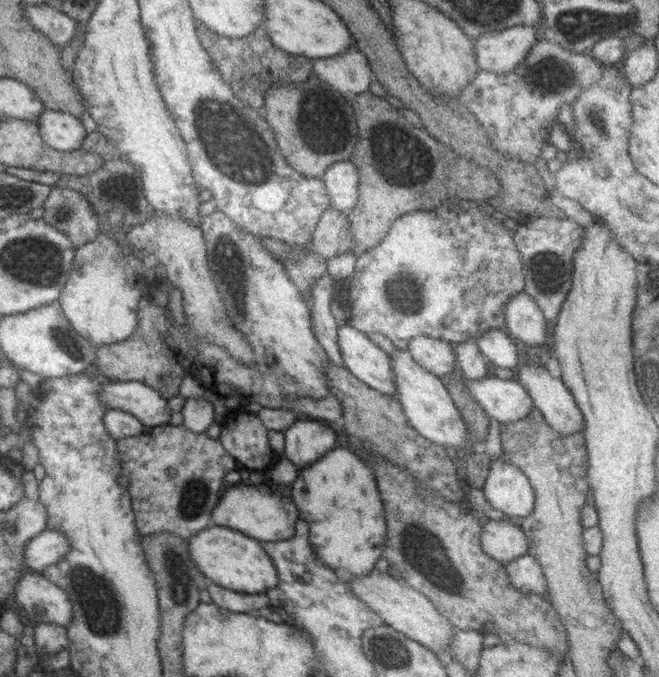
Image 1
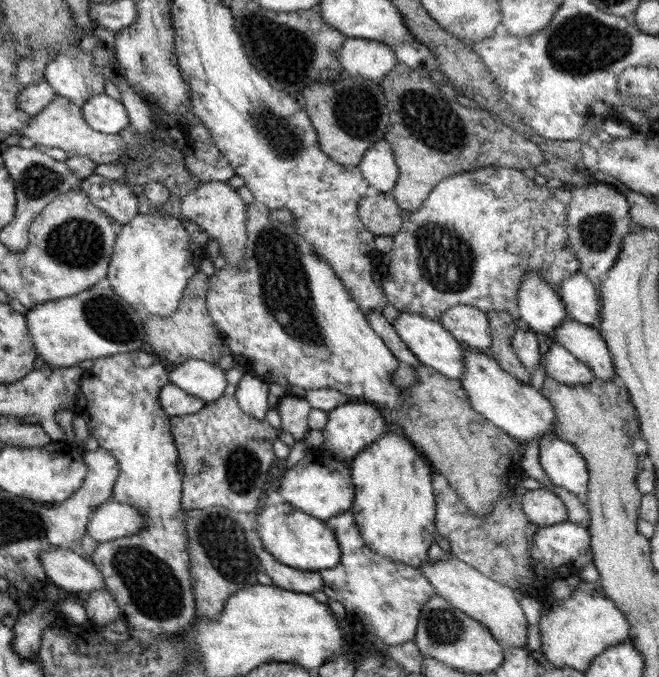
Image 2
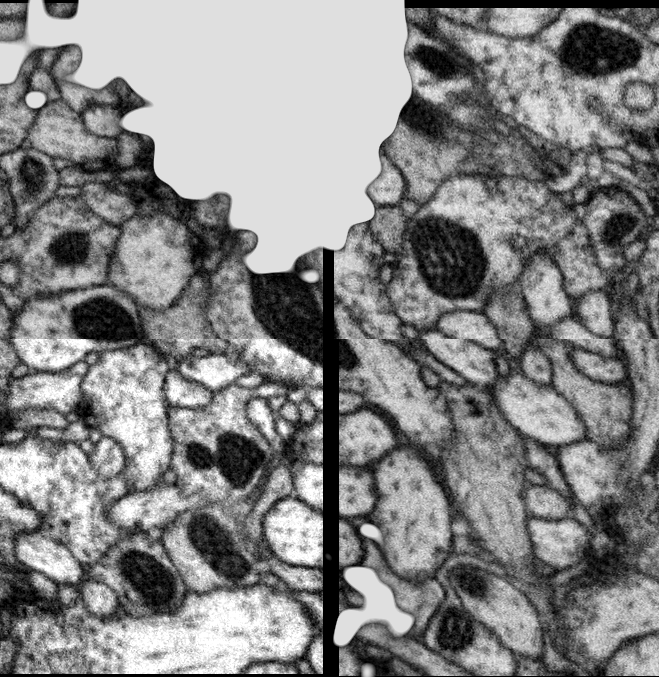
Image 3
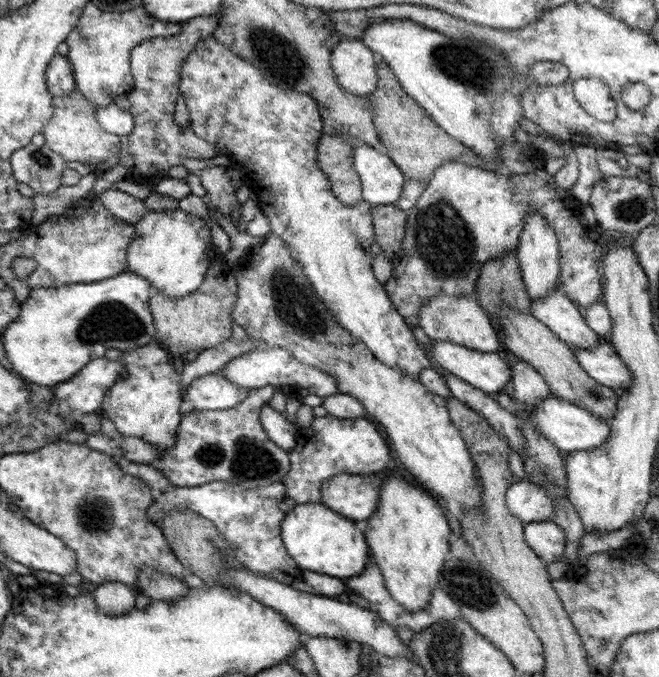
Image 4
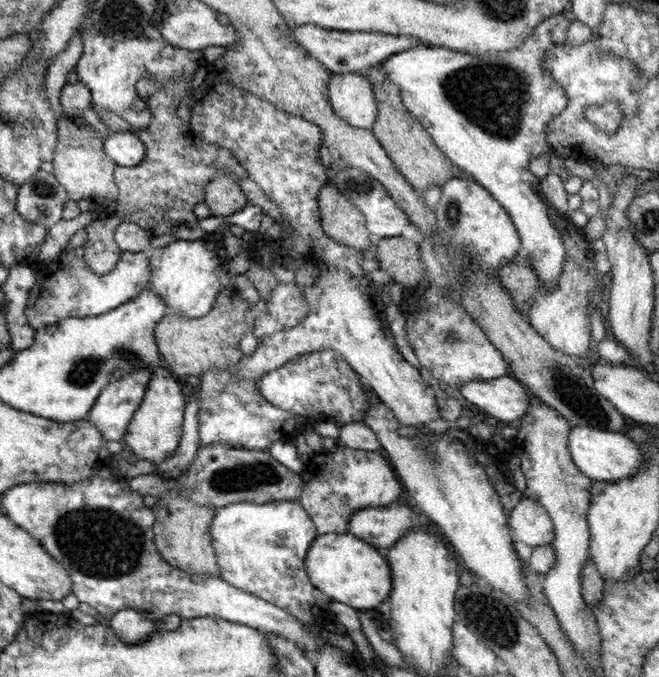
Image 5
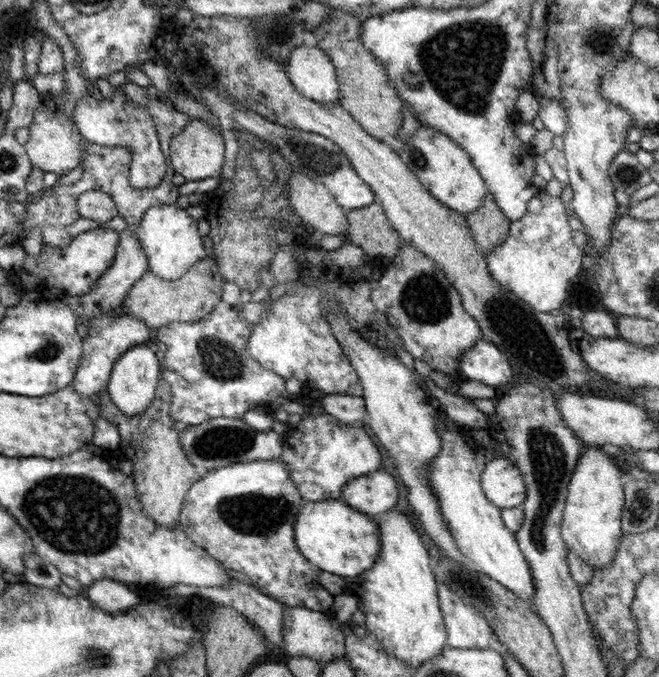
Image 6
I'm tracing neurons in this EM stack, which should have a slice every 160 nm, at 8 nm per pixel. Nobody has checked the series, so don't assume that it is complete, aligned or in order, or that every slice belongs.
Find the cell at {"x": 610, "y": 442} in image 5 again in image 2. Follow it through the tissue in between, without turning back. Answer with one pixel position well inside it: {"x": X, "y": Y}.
{"x": 520, "y": 410}

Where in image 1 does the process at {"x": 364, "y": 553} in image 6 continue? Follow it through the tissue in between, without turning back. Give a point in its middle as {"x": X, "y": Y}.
{"x": 227, "y": 558}

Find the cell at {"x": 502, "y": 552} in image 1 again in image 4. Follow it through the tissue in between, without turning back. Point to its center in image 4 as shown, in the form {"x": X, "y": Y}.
{"x": 531, "y": 502}

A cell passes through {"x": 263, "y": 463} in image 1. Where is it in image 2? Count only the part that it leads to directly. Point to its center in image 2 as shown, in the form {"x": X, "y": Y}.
{"x": 295, "y": 410}

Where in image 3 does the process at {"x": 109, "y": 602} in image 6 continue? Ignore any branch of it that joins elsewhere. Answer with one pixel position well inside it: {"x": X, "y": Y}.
{"x": 102, "y": 601}

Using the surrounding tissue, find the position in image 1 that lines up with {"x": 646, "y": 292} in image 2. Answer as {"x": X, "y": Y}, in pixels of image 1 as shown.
{"x": 604, "y": 325}

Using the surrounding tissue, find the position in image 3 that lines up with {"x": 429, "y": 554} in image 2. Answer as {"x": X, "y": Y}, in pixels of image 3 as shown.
{"x": 438, "y": 553}

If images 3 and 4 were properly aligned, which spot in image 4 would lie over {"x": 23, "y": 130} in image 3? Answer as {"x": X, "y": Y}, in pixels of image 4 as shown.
{"x": 30, "y": 127}

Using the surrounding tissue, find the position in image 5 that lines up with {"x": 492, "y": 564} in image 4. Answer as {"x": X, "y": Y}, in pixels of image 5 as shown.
{"x": 502, "y": 588}

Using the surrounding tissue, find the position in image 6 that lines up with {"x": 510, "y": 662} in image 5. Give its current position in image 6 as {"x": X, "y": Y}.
{"x": 485, "y": 624}

